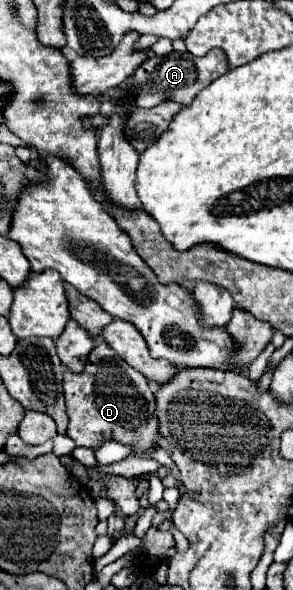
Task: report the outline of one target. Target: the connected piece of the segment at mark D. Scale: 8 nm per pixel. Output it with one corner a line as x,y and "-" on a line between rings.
95,345
81,373
65,369
63,395
69,415
67,435
79,447
97,449
105,441
119,441
133,445
135,455
141,455
157,443
159,433
155,417
155,395
149,387
149,381
147,377
143,377
143,373
139,373
117,353
113,353
109,345

